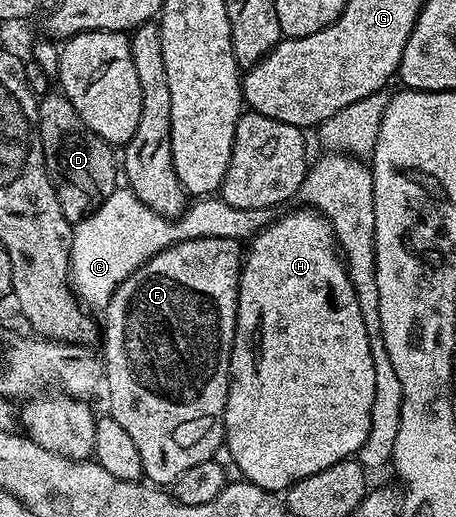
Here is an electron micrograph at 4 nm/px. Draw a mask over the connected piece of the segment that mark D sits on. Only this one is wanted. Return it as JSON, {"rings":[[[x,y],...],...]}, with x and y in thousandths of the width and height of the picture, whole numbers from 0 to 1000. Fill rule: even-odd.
{"rings":[[[134,178],[101,182],[86,195],[83,253],[132,402],[156,433],[175,431],[261,366],[263,323],[250,308],[252,284],[175,232],[175,217]]]}

